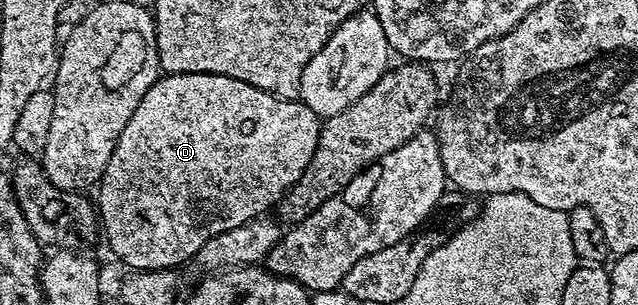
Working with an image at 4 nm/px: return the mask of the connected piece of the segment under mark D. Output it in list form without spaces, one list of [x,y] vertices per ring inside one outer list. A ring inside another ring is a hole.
[[[177,73],[164,74],[158,78],[141,103],[134,109],[129,123],[121,130],[120,139],[113,149],[112,157],[105,166],[103,176],[97,184],[97,219],[101,231],[107,234],[107,243],[111,251],[124,263],[136,271],[170,271],[182,268],[182,263],[191,263],[195,254],[209,241],[209,237],[217,237],[217,233],[225,233],[225,229],[237,229],[237,225],[245,225],[245,221],[253,221],[266,216],[267,211],[278,204],[279,199],[305,173],[305,165],[313,161],[313,149],[317,149],[317,137],[321,119],[316,116],[307,104],[294,99],[278,99],[269,91],[262,91],[245,81],[237,81],[233,77],[214,75],[213,73]]]

